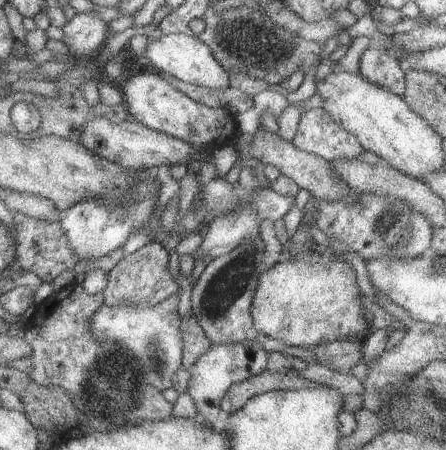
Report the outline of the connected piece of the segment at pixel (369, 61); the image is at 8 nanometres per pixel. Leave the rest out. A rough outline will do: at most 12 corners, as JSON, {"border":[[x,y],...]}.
{"border":[[373,42],[358,71],[402,97],[405,72],[396,56]]}

